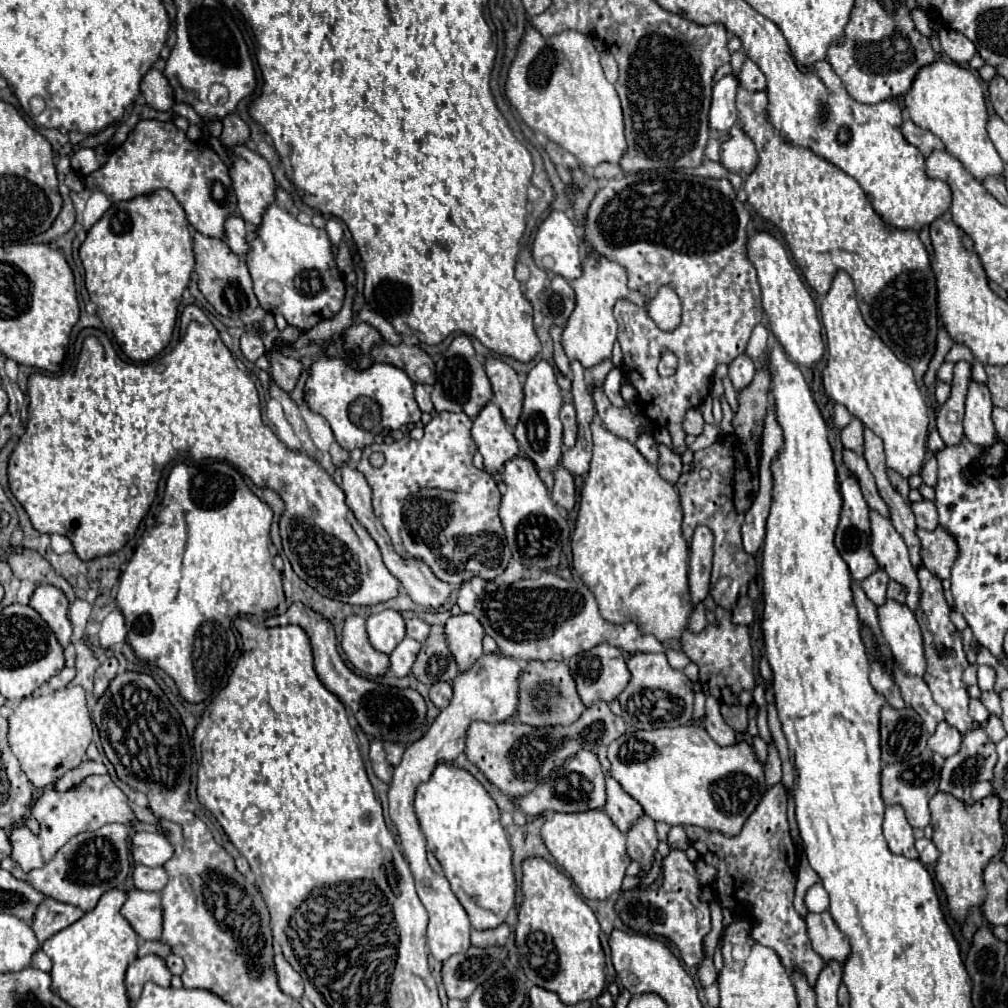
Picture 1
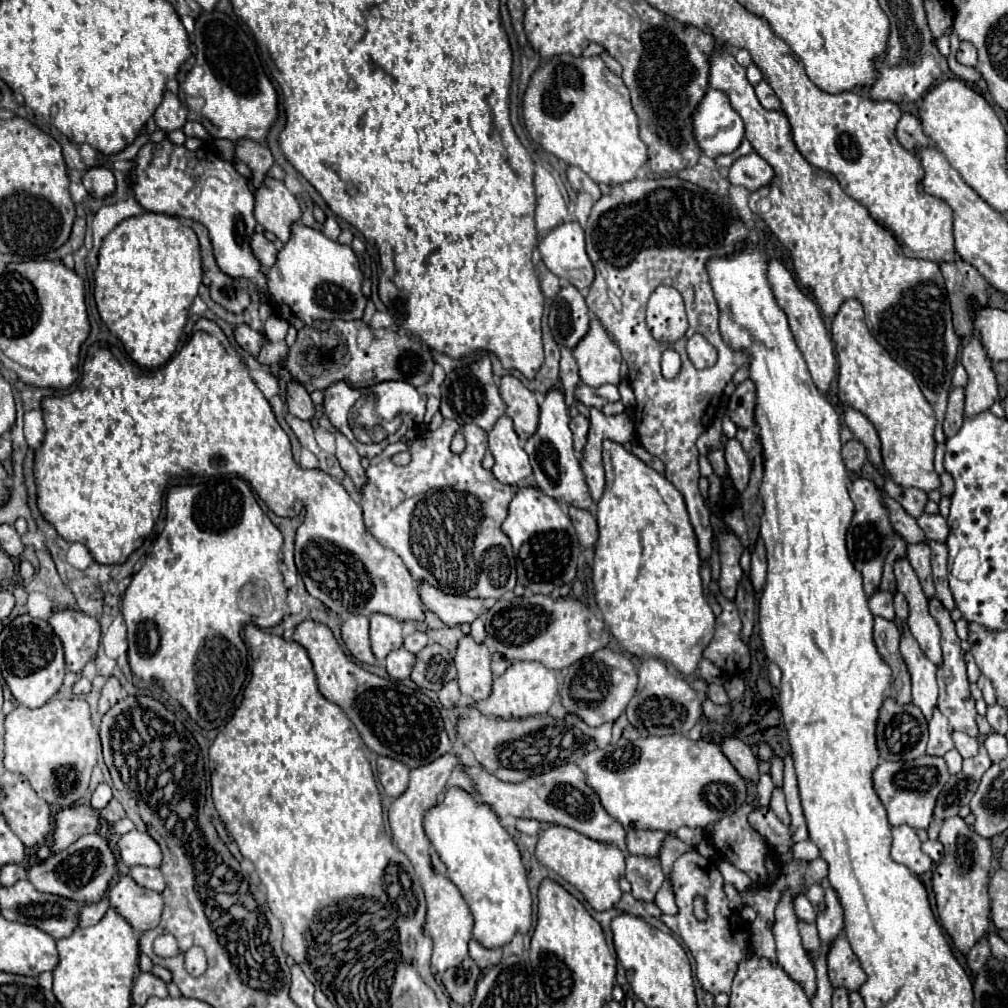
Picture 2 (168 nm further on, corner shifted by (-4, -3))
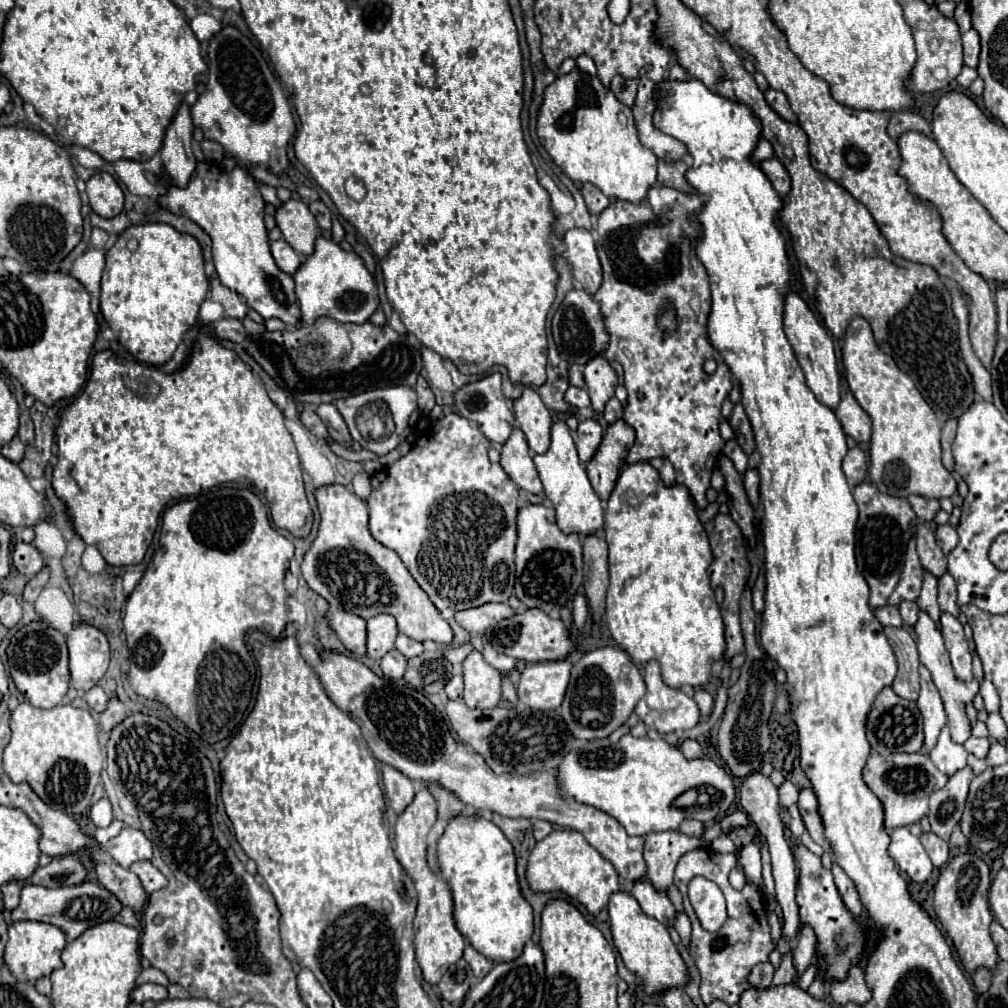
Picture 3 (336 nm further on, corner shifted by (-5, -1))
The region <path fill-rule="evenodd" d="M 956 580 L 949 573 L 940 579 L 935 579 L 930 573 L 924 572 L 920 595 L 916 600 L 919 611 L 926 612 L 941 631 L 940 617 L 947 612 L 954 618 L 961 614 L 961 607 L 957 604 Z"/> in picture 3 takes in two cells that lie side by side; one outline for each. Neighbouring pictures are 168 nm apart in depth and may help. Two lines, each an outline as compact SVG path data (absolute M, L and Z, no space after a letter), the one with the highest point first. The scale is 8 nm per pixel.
M924 572L922 588L916 602L919 611L926 612L938 631L941 631L940 617L943 613L938 603L938 579L928 572Z
M949 573L938 579L938 603L942 613L947 612L954 618L961 614L961 607L957 604L956 580Z

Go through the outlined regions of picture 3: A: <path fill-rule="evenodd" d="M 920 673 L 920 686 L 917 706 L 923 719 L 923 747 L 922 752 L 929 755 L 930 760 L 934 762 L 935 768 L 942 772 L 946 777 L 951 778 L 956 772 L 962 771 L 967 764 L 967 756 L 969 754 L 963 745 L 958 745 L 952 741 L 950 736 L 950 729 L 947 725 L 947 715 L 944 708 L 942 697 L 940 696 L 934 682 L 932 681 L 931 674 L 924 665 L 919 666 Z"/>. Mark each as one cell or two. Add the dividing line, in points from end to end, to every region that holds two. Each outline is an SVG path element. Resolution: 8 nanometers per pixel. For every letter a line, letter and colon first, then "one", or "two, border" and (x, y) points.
A: two, border (947, 725), (939, 732), (935, 746), (929, 754)

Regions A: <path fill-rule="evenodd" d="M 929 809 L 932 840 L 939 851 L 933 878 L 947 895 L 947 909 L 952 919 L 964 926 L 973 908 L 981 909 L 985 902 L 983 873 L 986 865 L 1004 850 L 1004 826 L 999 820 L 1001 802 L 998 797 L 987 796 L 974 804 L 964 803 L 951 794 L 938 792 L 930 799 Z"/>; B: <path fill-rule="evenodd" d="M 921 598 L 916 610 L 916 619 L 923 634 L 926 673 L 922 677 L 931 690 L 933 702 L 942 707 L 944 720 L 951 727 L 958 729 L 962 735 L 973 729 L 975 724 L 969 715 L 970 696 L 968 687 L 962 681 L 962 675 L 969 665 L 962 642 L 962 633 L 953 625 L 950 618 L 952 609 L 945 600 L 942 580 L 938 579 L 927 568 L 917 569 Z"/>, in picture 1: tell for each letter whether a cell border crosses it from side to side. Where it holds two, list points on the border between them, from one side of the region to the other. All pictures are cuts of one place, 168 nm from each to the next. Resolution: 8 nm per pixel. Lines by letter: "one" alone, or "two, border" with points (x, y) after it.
A: one
B: one

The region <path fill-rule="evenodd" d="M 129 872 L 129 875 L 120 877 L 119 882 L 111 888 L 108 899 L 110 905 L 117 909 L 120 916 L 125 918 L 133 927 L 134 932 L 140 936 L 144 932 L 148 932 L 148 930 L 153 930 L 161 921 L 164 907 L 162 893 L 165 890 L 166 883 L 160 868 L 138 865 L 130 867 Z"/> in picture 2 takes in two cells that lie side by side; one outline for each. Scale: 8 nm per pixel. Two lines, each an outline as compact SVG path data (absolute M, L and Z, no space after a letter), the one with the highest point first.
M138 865L130 867L129 872L130 877L138 886L160 893L163 893L163 890L165 890L165 878L160 868L149 868L148 866Z
M130 875L120 877L109 891L108 899L139 936L153 930L161 921L164 907L162 893L138 886Z

